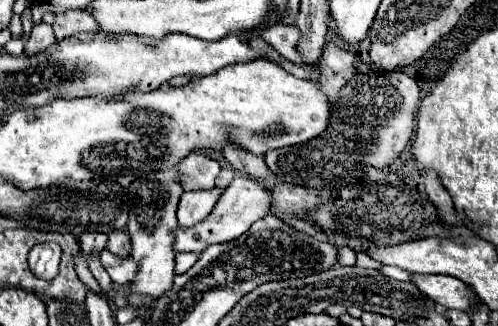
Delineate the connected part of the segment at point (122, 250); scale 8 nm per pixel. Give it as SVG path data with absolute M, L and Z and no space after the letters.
M112 231L110 237L108 237L108 245L106 245L108 251L112 251L112 255L120 257L120 259L126 259L128 253L130 253L130 241L128 241L128 235L126 231Z

